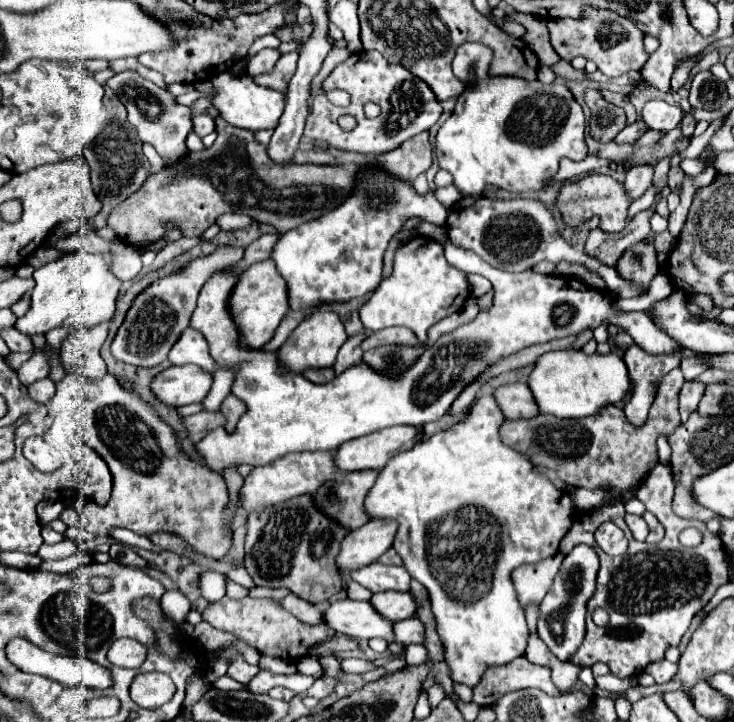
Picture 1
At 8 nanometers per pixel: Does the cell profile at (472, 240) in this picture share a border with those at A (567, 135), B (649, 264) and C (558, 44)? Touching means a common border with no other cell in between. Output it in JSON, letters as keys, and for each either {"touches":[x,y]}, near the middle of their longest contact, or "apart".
{"A":{"touches":[473,195]},"B":{"touches":[629,279]},"C":"apart"}

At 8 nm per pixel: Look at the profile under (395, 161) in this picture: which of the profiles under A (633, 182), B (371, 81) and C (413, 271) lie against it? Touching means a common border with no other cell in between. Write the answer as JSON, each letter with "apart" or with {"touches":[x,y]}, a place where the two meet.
{"A":"apart","B":{"touches":[400,145]},"C":"apart"}

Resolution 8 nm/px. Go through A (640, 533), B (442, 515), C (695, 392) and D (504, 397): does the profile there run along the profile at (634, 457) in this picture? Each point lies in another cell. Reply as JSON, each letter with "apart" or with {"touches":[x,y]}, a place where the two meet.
{"A":"apart","B":{"touches":[512,447]},"C":{"touches":[678,402]},"D":{"touches":[523,418]}}

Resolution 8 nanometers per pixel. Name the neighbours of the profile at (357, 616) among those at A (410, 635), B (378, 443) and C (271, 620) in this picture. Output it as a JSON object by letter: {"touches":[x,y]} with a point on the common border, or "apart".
{"A":{"touches":[393,632]},"B":"apart","C":{"touches":[330,627]}}

